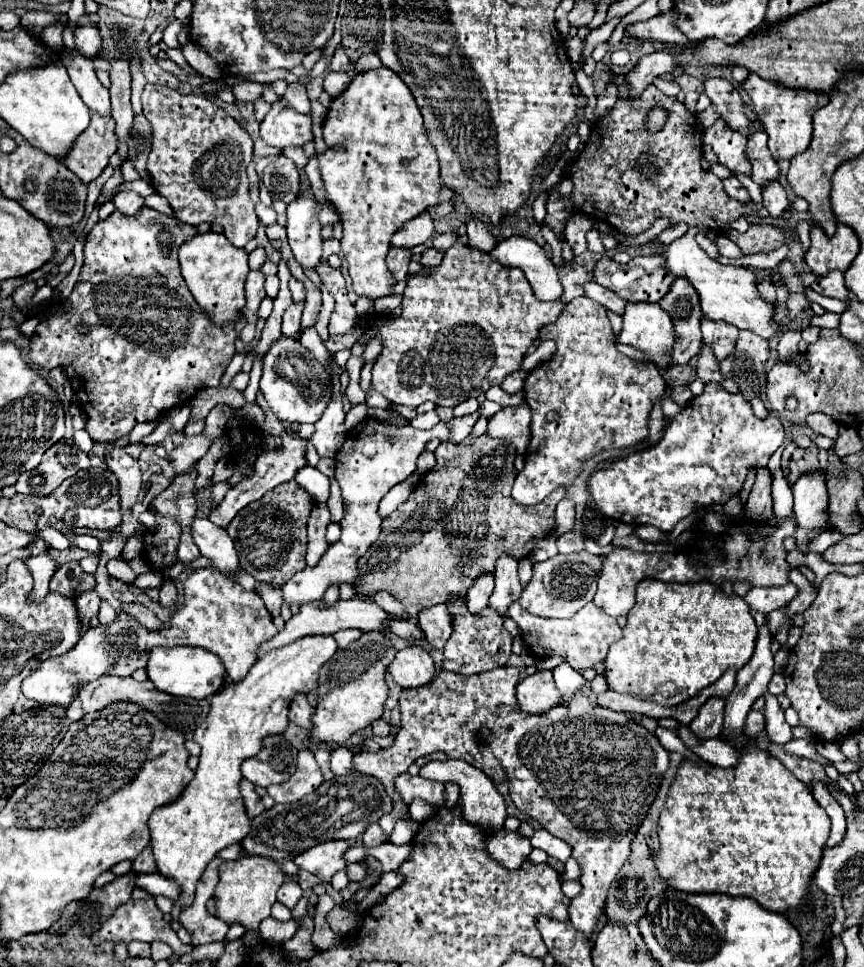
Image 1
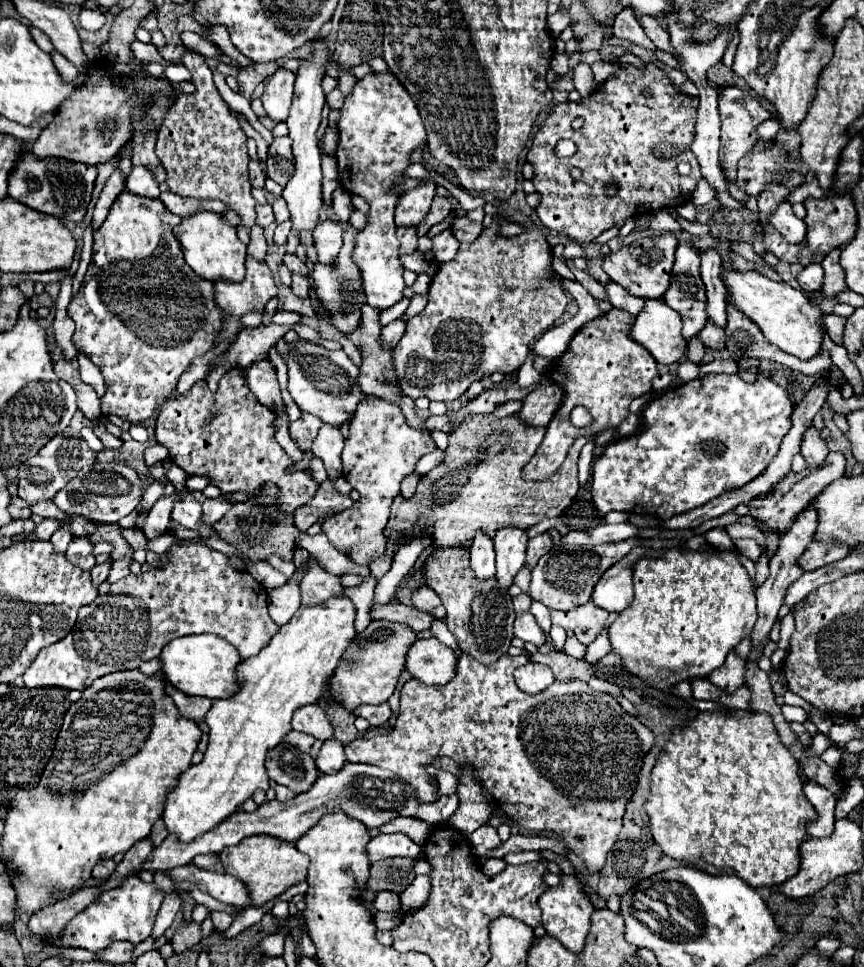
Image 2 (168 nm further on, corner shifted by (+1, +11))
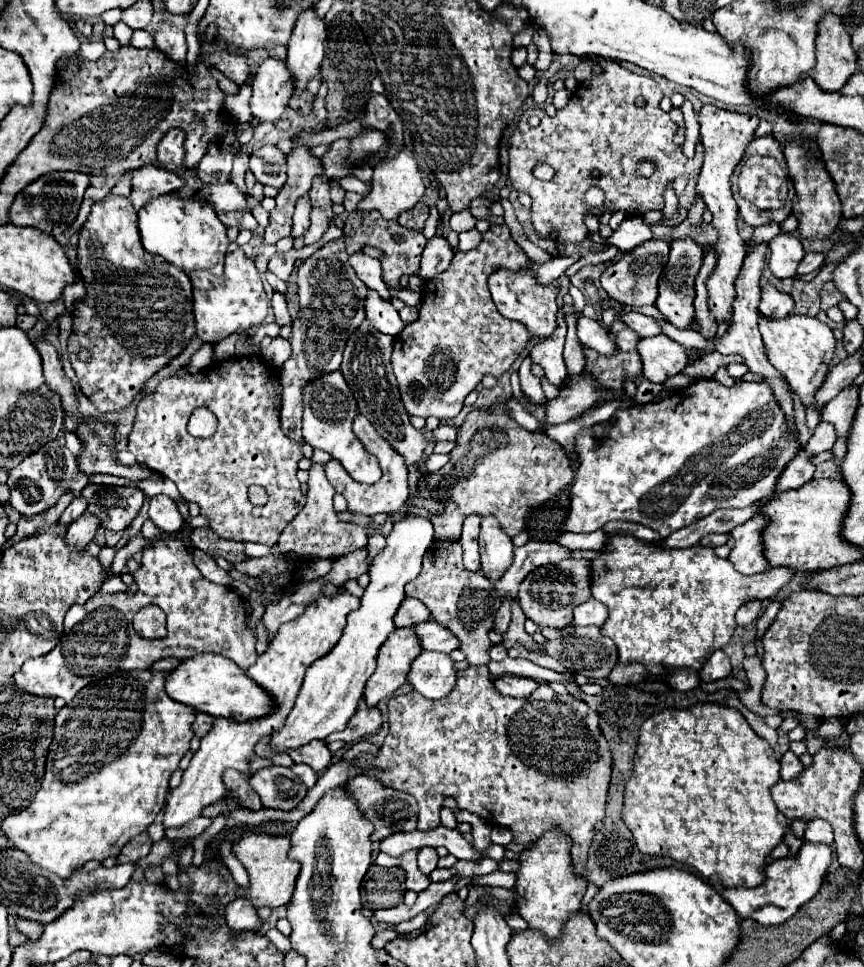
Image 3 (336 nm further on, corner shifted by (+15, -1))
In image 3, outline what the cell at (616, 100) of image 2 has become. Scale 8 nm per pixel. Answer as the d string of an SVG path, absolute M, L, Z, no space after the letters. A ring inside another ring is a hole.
M600 59L604 68L600 78L590 78L578 88L578 98L570 98L566 108L558 110L554 118L542 116L540 108L528 108L520 116L520 122L510 138L510 166L508 176L512 186L518 192L526 192L532 198L532 226L540 238L554 240L558 244L580 244L587 237L588 230L584 224L586 212L590 212L584 204L584 192L590 186L600 186L606 192L606 210L618 212L624 210L630 216L642 216L648 210L662 210L664 208L664 190L670 178L686 176L694 178L700 174L704 148L696 144L696 160L688 160L682 152L682 146L674 143L674 136L678 132L678 124L670 120L668 112L664 112L658 104L662 100L662 90L652 78L637 75L622 67L617 61ZM636 98L644 98L644 106L636 104ZM638 160L654 160L658 164L658 172L652 178L640 178L636 174ZM538 164L550 164L554 168L554 178L550 182L538 180L532 170ZM592 170L598 170L600 176L594 178ZM638 212L638 214L636 214ZM556 232L556 236L552 236Z

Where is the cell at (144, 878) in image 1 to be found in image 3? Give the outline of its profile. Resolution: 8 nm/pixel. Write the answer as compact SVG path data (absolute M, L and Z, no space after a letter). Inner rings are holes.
M234 898L224 908L226 924L232 930L258 930L262 924L256 916L256 908L246 898Z

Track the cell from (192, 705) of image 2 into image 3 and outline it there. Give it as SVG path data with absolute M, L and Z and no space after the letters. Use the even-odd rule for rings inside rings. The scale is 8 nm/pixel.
M196 712L196 720L194 720L194 724L192 724L192 730L194 730L196 738L202 738L202 736L208 732L212 720L214 720L212 716L208 716L208 714L204 714L204 712Z

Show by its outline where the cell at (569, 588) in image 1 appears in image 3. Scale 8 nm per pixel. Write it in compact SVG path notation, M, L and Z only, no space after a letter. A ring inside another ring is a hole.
M564 560L552 566L540 566L532 570L520 584L518 602L526 618L538 626L564 628L572 624L572 612L578 604L592 596L592 562L590 560Z

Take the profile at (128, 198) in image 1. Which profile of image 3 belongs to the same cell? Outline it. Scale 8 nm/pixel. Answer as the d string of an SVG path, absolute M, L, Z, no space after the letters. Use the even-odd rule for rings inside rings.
M152 164L132 170L130 178L132 178L130 200L136 210L140 210L148 200L184 186L174 172L164 172L162 168L156 168Z

